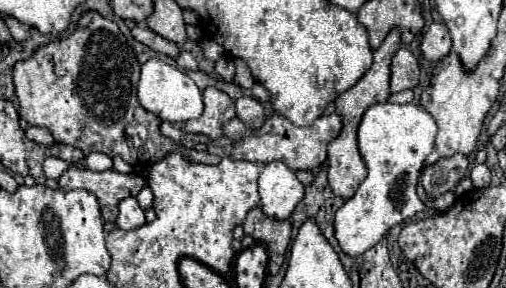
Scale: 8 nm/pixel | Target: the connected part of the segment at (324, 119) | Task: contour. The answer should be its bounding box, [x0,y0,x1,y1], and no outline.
[244,114,342,170]

